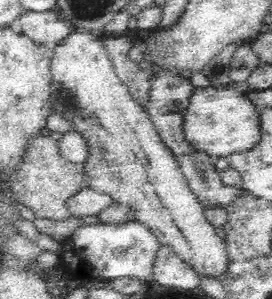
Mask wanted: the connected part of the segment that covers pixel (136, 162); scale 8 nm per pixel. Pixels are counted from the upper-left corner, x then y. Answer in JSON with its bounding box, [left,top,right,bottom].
[50,32,228,281]

